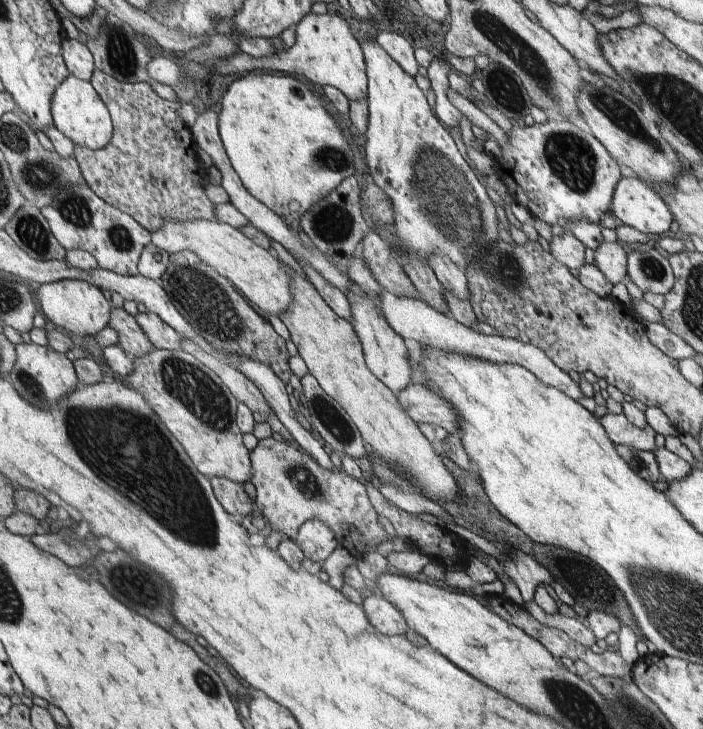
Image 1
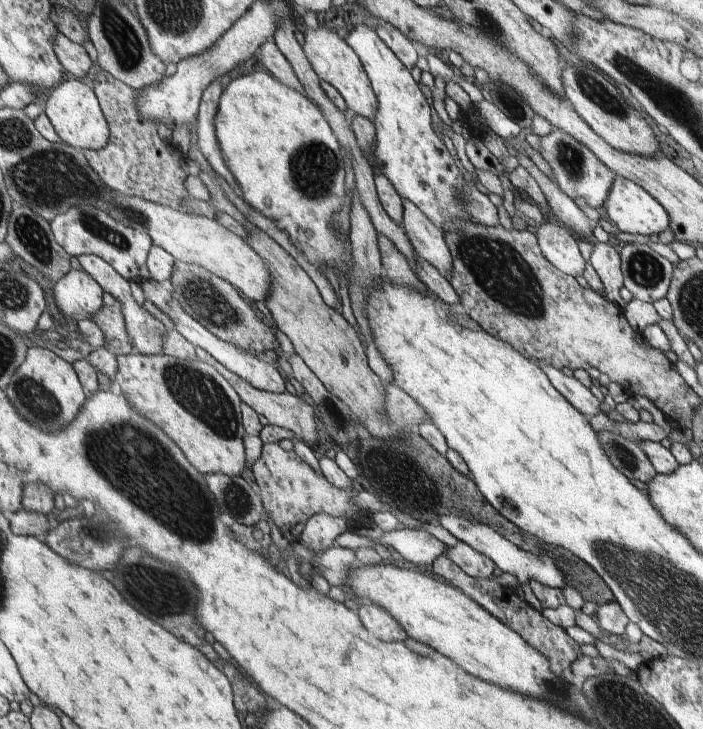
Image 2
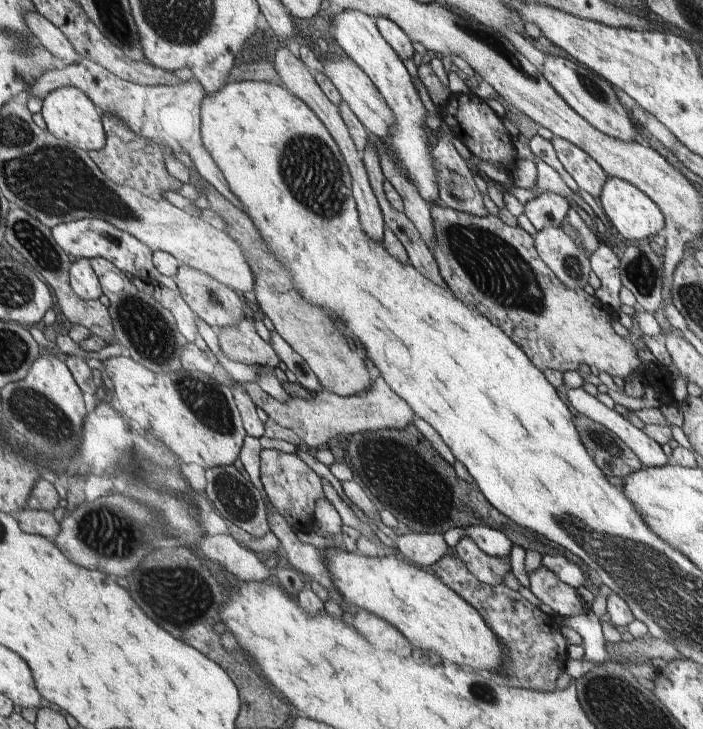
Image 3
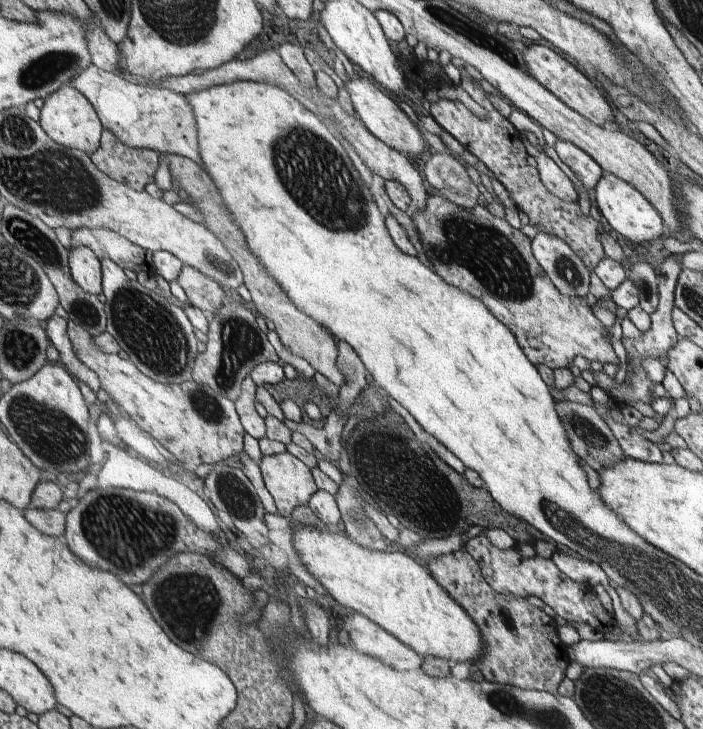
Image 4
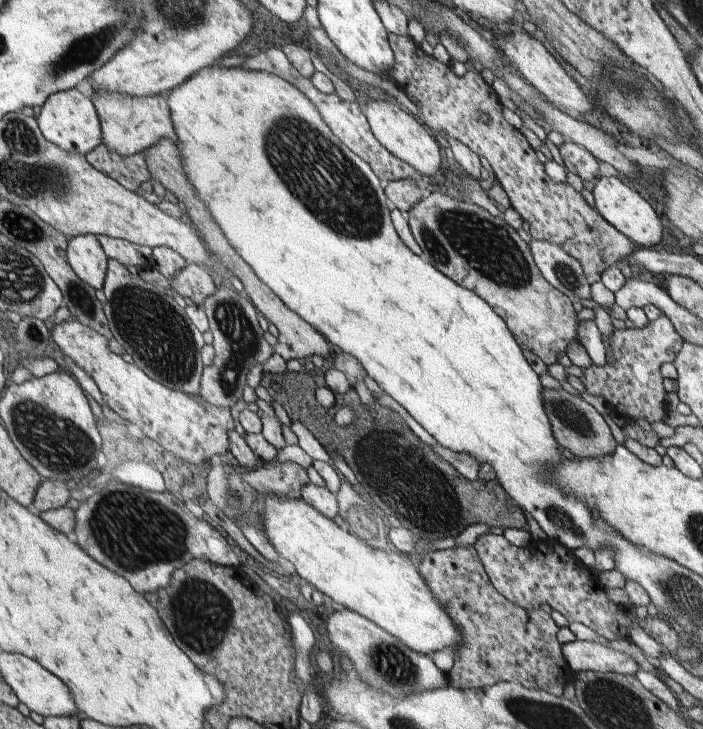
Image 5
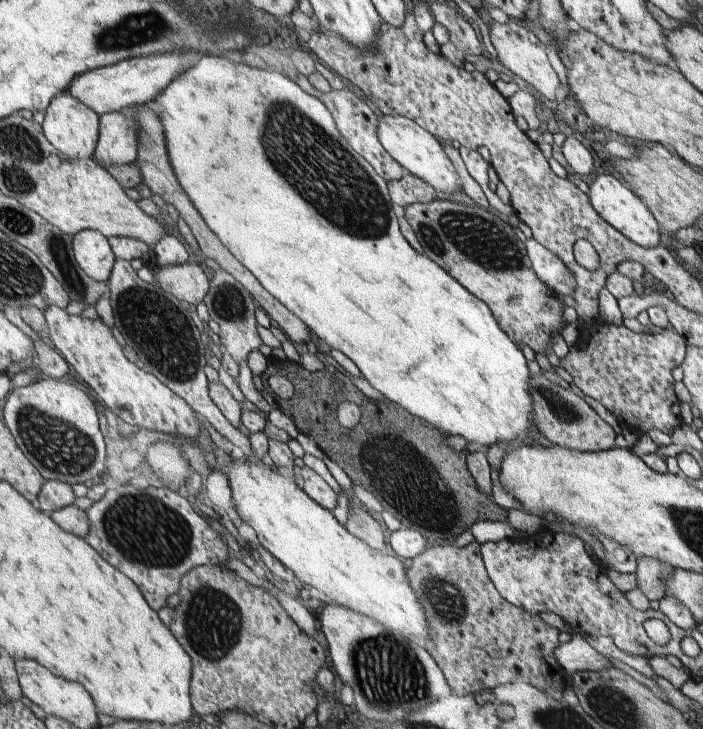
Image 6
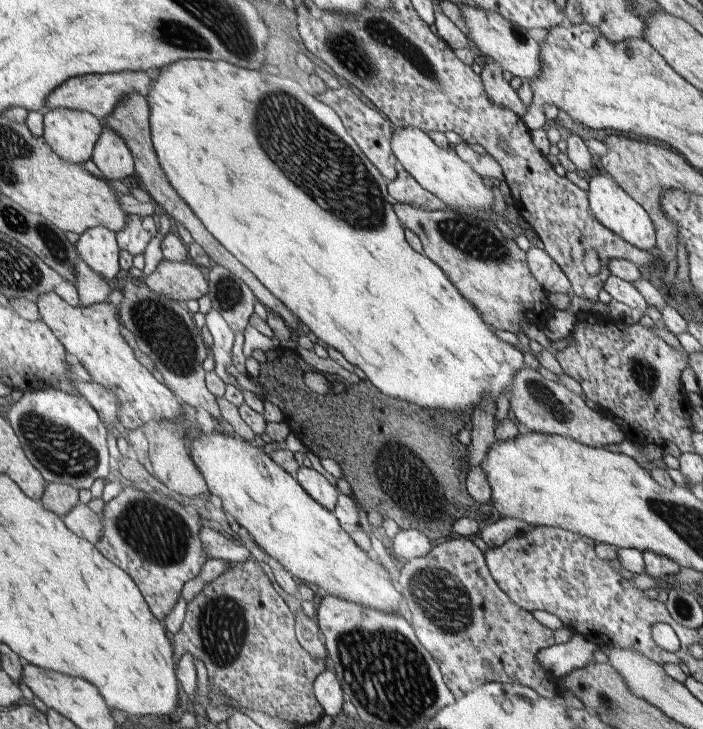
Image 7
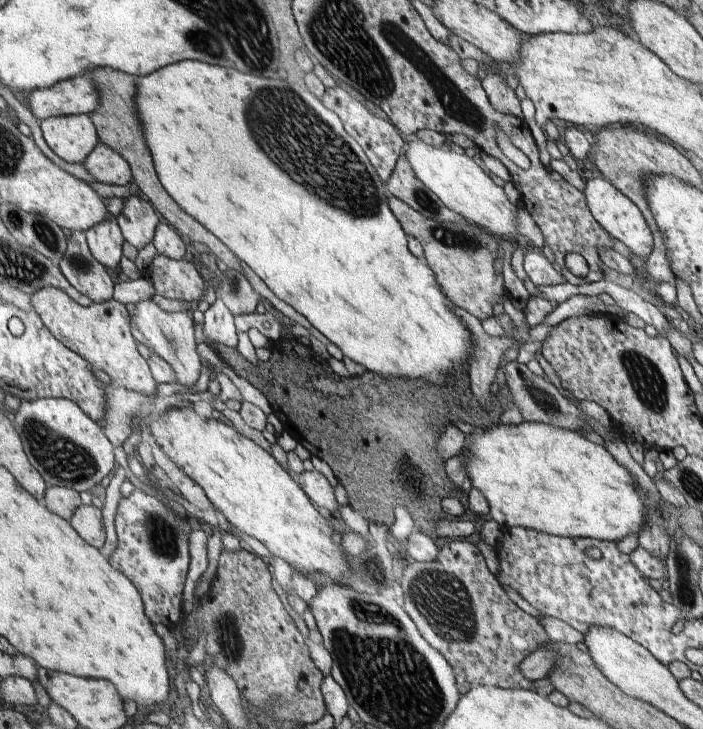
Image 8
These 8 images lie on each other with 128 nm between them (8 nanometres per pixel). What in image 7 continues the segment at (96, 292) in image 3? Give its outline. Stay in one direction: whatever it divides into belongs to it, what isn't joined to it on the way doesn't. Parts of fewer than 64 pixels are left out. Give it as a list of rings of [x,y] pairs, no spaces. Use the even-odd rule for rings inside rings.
[[[92,227],[84,231],[75,244],[82,260],[96,275],[112,280],[120,272],[121,246],[117,234],[104,227]]]

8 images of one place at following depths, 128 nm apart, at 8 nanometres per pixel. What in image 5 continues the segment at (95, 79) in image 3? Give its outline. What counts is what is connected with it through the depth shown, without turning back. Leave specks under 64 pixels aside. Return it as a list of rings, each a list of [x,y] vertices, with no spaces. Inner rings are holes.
[[[98,90],[93,92],[92,101],[101,119],[101,144],[107,145],[110,152],[117,152],[120,156],[134,156],[166,138],[175,145],[178,144],[177,129],[174,128],[167,94],[134,98],[118,92]]]

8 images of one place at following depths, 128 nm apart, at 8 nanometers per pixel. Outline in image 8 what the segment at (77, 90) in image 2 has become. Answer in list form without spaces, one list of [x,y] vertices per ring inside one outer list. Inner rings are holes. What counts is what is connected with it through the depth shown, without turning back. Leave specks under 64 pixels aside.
[[[84,113],[45,118],[39,123],[46,144],[66,162],[83,163],[100,142],[97,125]]]

